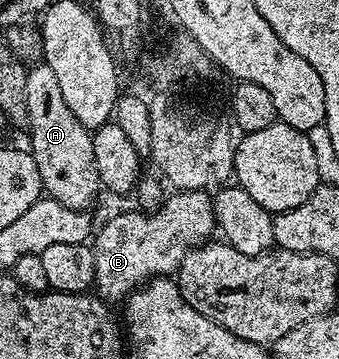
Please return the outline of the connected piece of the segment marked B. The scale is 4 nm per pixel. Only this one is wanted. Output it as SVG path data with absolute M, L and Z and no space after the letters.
M174 191L166 195L161 207L154 212L121 212L113 216L105 225L96 229L91 240L95 272L93 285L96 295L106 302L124 301L146 282L156 278L165 278L176 273L181 259L193 248L199 248L214 235L217 218L213 213L213 196L208 191Z

